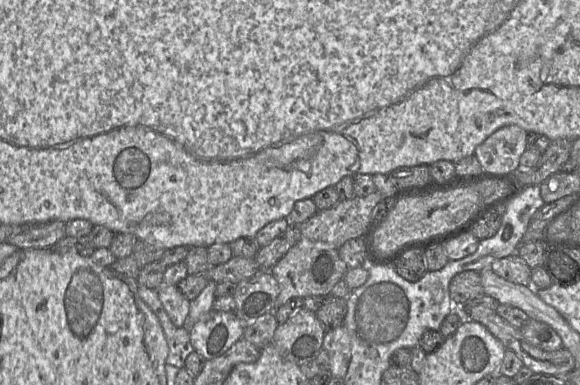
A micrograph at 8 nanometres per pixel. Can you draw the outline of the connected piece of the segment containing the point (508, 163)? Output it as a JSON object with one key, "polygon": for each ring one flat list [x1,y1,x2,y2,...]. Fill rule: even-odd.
{"polygon":[[517,125,497,129,481,144,474,155,482,166,482,176,507,177,516,171,527,148,527,132]]}

